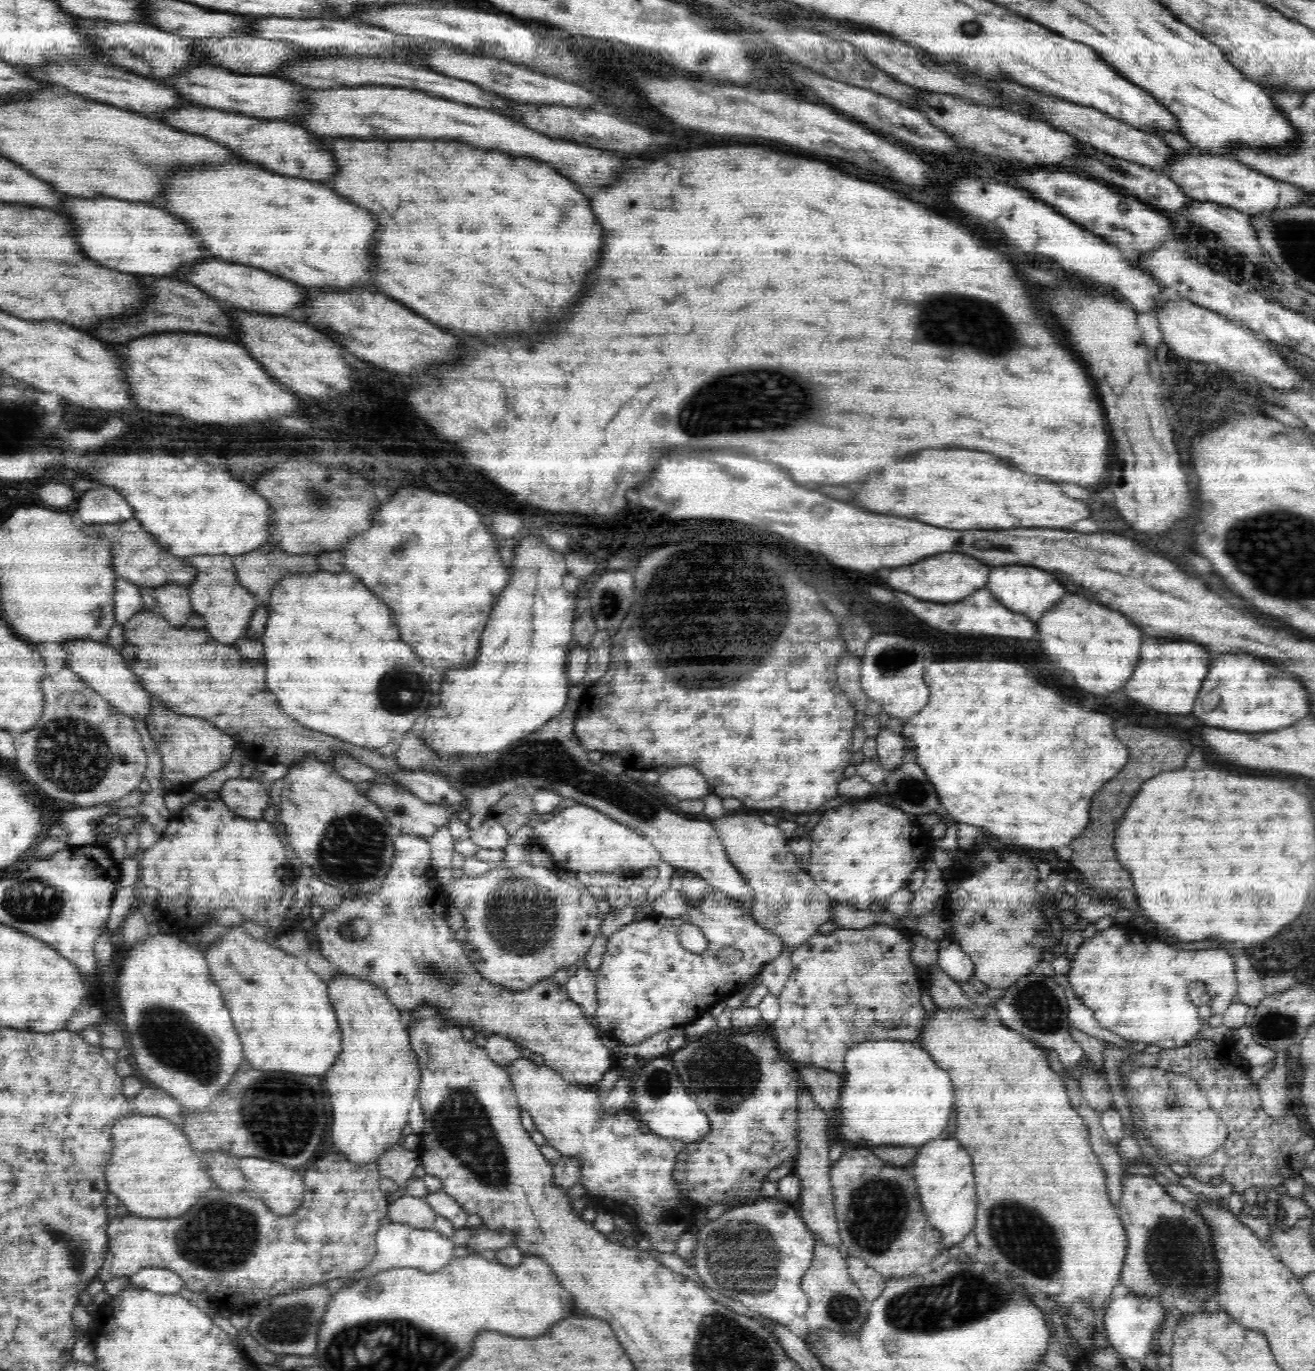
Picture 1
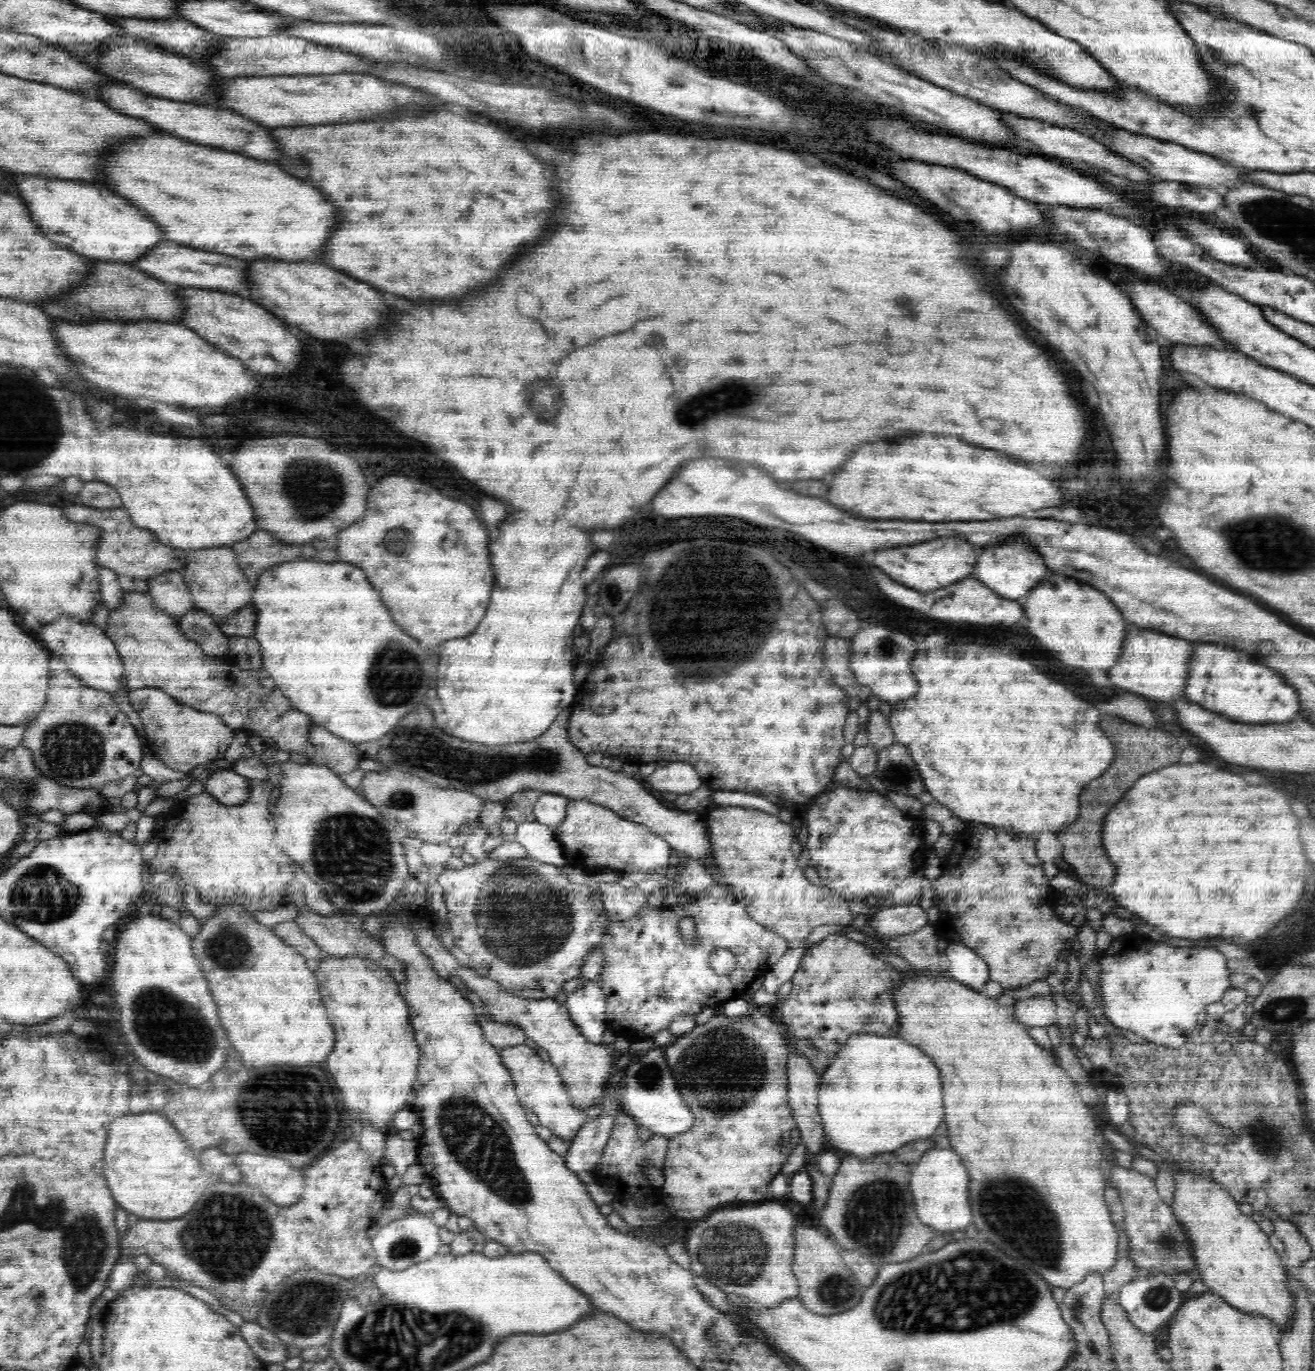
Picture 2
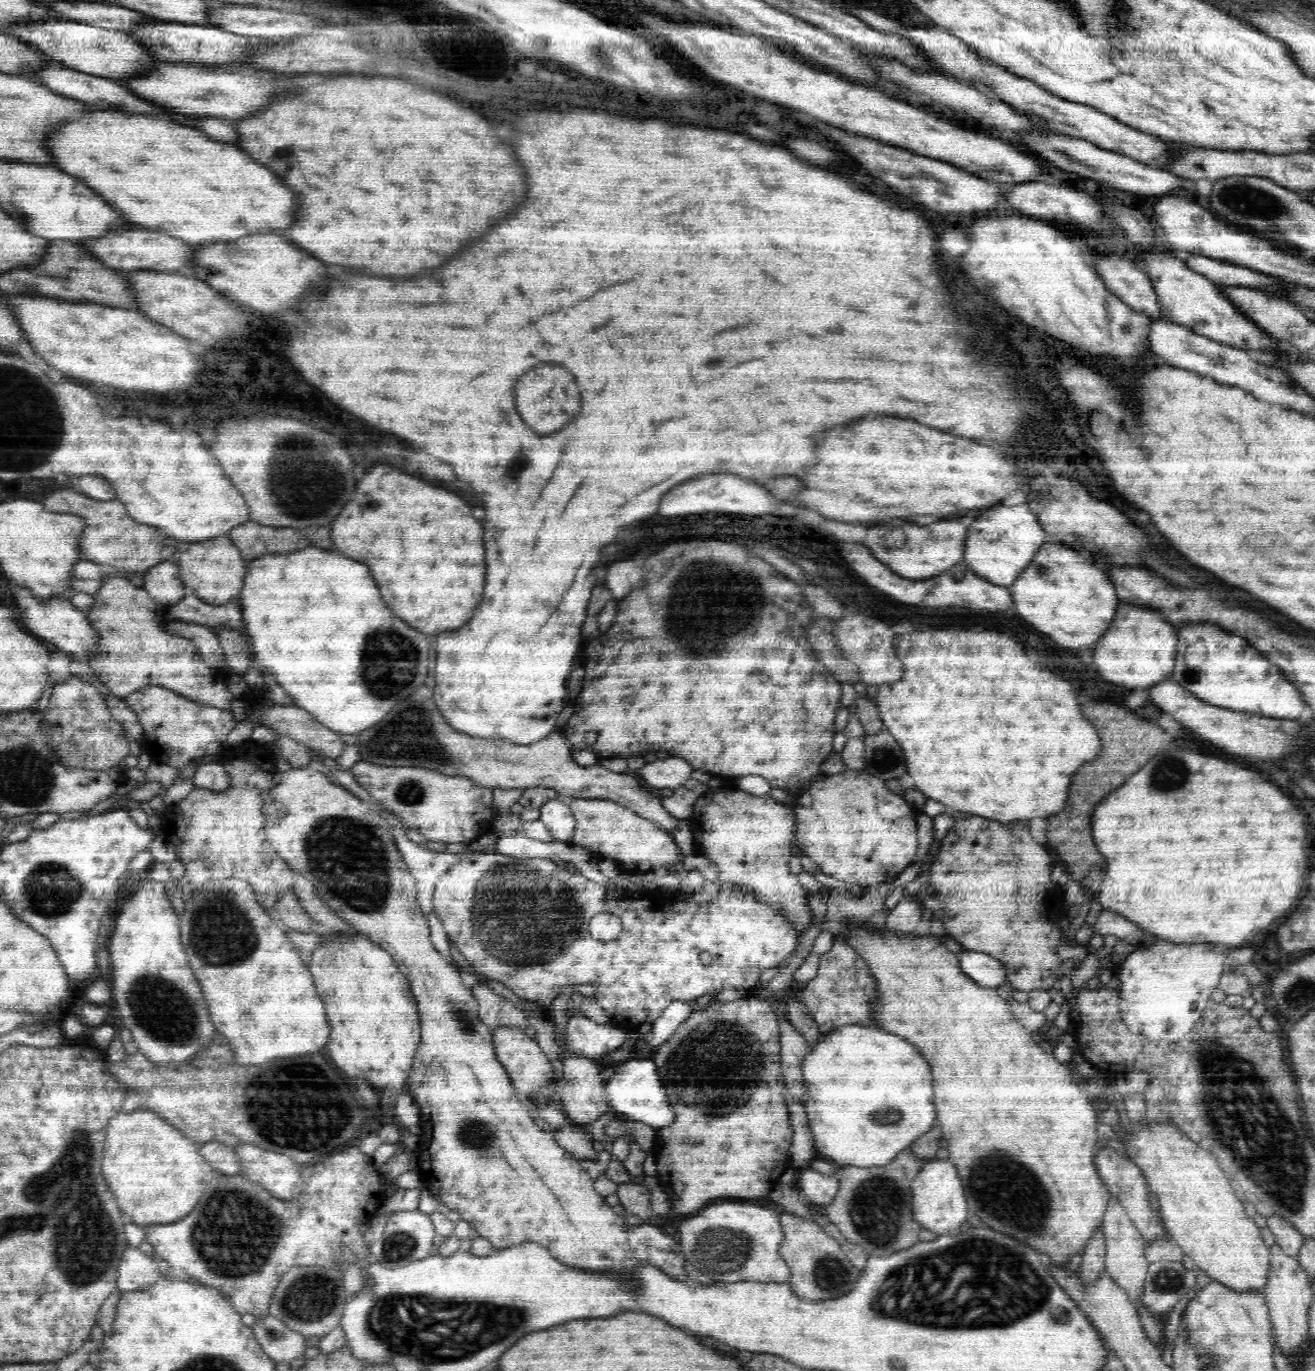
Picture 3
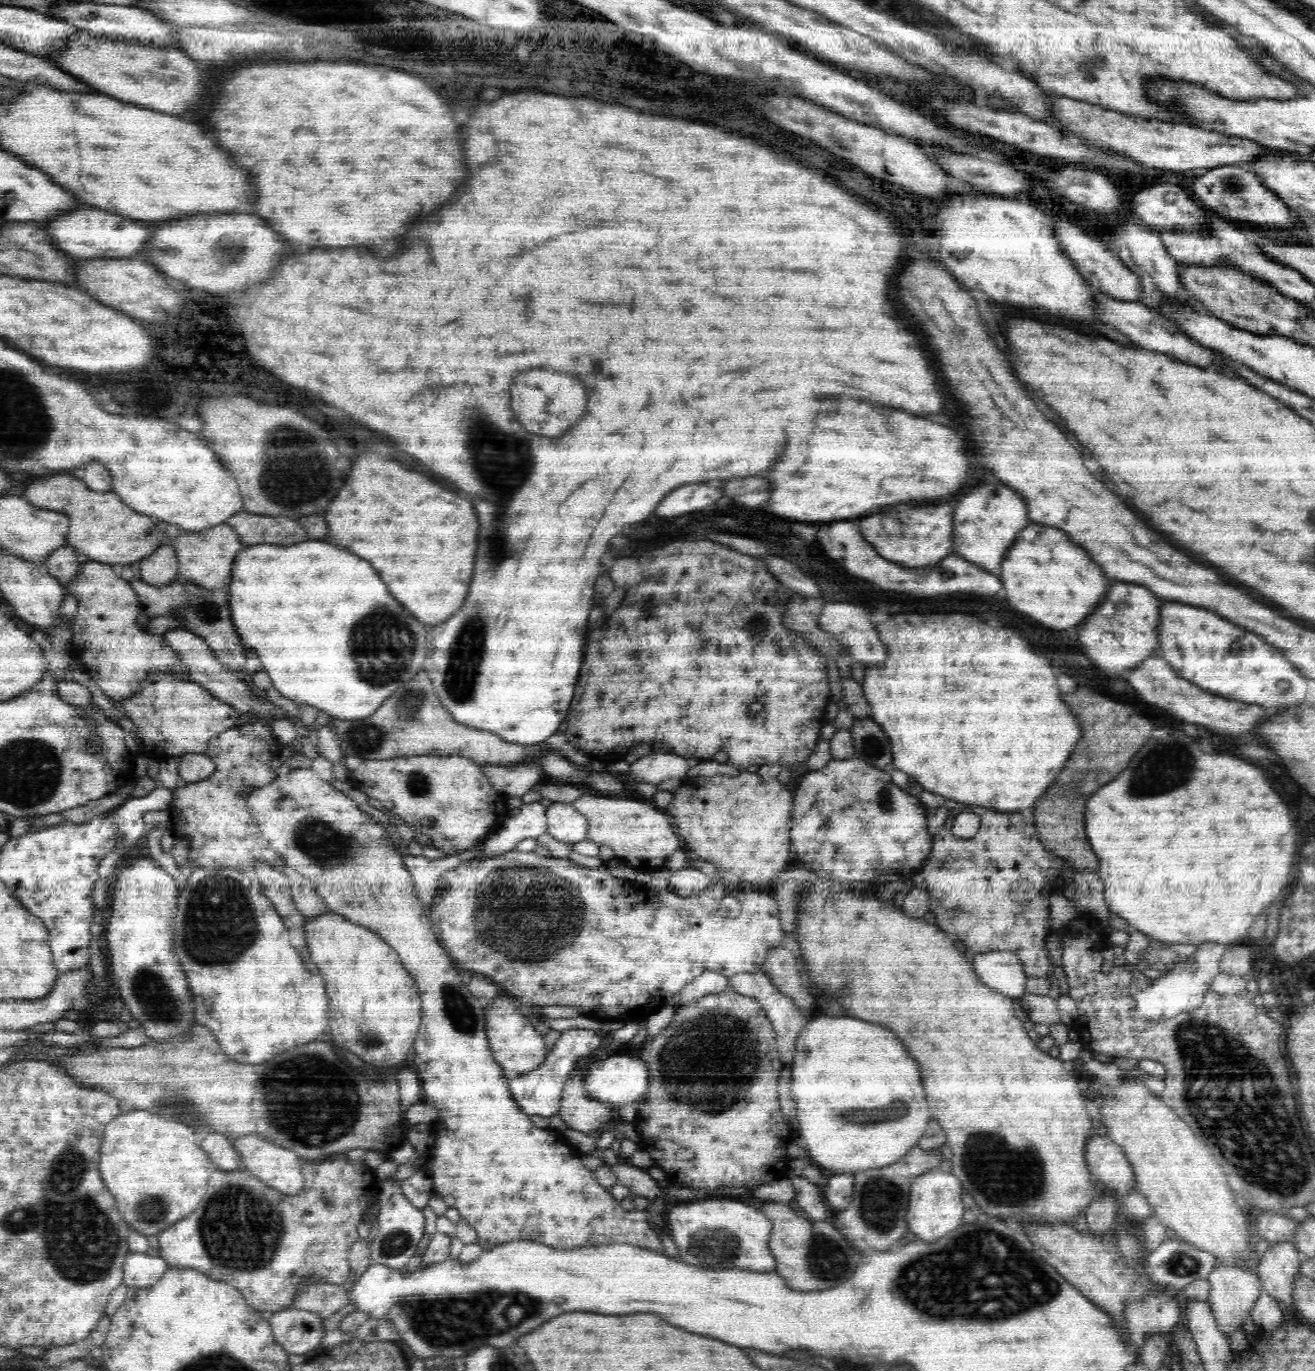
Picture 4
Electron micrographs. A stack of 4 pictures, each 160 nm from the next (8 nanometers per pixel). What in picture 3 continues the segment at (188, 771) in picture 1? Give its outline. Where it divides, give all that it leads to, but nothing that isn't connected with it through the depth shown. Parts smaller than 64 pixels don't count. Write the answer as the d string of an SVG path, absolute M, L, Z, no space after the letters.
M163 686L141 688L136 695L128 696L124 701L136 713L145 739L154 746L154 755L163 764L178 769L186 768L204 756L222 755L226 750L224 742L236 726L229 710L192 702Z

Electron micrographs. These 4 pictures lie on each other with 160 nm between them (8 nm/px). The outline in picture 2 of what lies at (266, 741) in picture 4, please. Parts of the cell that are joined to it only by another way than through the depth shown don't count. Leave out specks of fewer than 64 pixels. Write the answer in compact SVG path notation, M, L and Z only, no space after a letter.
M267 781L249 782L250 794L244 804L224 805L204 791L182 803L180 814L174 818L165 816L156 855L146 862L148 868L153 873L177 870L175 876L194 886L206 906L242 905L251 913L274 911L287 904L284 892L294 874L292 860L282 856L274 842L276 823L268 812L273 786Z

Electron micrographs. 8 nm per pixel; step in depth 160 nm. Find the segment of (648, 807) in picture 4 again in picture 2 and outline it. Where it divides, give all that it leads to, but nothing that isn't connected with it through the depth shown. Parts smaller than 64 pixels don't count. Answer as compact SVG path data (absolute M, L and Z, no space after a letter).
M587 800L569 802L565 819L557 826L555 833L566 859L583 868L607 867L622 873L656 870L666 866L670 856L675 854L666 840L654 834L646 825L626 820L613 810Z

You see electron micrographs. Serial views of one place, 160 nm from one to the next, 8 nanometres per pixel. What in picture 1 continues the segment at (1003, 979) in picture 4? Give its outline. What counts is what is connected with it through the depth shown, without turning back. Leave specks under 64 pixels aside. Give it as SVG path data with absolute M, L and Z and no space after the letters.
M954 940L939 941L938 964L940 969L956 981L966 981L974 975L974 962Z

